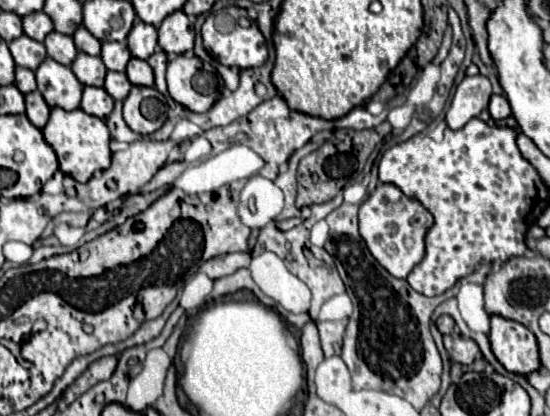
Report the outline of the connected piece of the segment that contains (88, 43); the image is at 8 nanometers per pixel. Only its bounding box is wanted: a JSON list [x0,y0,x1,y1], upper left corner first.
[72,26,100,56]

